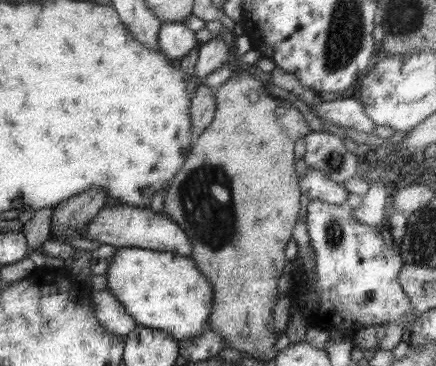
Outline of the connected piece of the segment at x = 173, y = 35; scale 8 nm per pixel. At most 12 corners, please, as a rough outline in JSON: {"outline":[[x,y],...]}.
{"outline":[[163,22],[159,45],[179,62],[200,43],[183,22]]}

